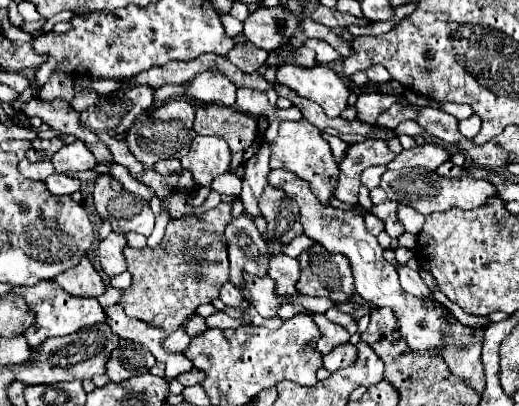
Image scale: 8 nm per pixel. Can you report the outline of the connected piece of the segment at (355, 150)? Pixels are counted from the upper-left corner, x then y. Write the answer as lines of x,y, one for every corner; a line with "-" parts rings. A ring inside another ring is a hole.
380,138
352,144
344,160
338,164
340,176
338,176
338,186
334,190
334,196
346,204
356,204
362,170
378,164
388,164
394,160
394,156
396,154

